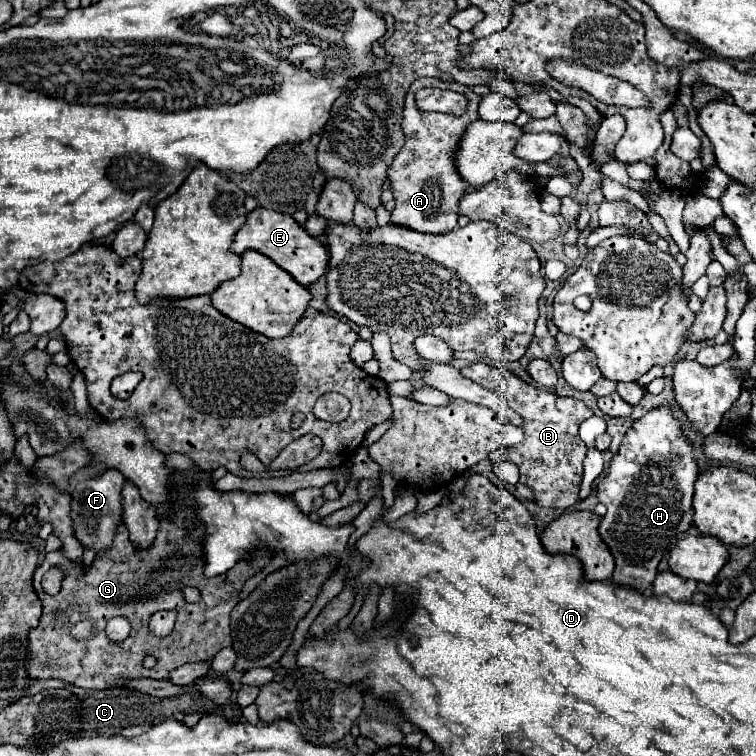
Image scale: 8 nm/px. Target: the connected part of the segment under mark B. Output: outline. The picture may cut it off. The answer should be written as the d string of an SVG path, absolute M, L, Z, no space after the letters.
M474 362L460 368L460 374L502 396L502 400L506 400L506 404L514 412L518 412L518 416L524 420L522 422L524 440L516 446L494 452L490 456L492 462L500 460L514 462L520 468L520 482L532 488L536 504L544 508L564 508L564 510L572 508L580 500L579 485L582 481L583 461L587 454L587 446L578 436L578 426L594 412L582 400L562 398L546 388L530 386L512 372L492 364Z

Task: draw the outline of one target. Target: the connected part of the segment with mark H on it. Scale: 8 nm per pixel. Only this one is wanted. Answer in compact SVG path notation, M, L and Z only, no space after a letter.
M668 406L648 412L628 428L618 454L614 454L610 462L610 472L598 484L598 500L608 508L600 522L600 536L610 546L616 560L612 582L632 586L640 592L646 592L652 586L658 562L668 552L676 536L682 536L692 526L692 496L696 478L698 468L692 456L692 444L684 438L680 422L670 414Z

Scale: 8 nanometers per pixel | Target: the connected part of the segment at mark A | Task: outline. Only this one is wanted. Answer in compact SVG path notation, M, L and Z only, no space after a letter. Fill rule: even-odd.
M418 78L410 86L406 104L404 104L404 120L402 120L402 132L406 136L406 142L400 148L398 156L394 156L394 162L388 168L388 186L396 200L396 206L390 218L392 224L398 224L422 234L448 234L456 228L458 202L464 196L464 190L468 188L468 184L456 172L454 152L468 124L480 118L478 104L480 104L480 96L474 94L464 84L442 82L438 78ZM420 88L442 88L442 90L460 92L470 100L468 108L462 116L448 116L444 112L422 112L414 102L414 94Z

